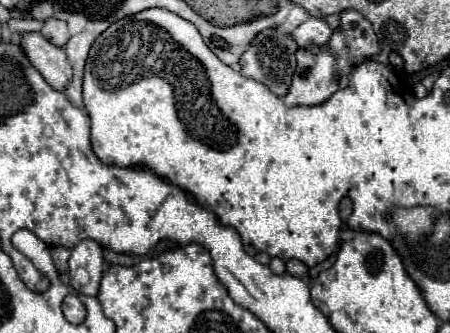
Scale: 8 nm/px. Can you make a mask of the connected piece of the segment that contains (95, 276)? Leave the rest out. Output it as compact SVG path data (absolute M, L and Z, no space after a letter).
M80 241L70 255L70 285L82 295L97 296L104 271L102 249L96 241Z

